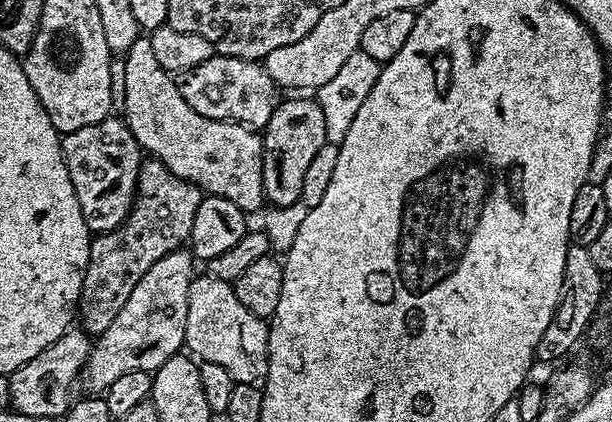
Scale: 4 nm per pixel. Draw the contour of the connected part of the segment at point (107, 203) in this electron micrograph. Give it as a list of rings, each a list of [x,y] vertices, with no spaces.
[[[110,117],[95,121],[95,125],[83,125],[83,129],[64,132],[61,152],[87,229],[91,233],[115,229],[129,216],[129,208],[133,206],[143,158],[141,146],[135,141],[129,124],[124,118]]]

